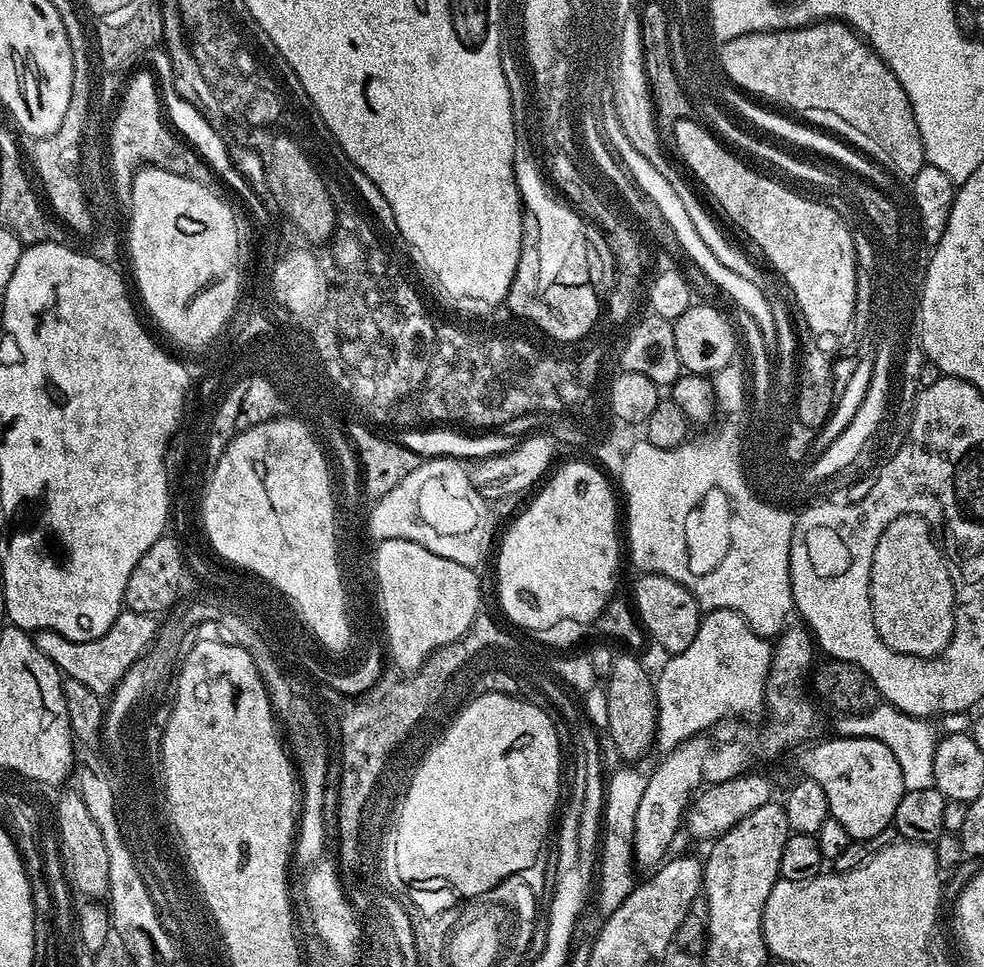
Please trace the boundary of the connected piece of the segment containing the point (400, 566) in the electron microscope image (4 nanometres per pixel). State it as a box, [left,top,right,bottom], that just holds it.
[374,540,480,672]

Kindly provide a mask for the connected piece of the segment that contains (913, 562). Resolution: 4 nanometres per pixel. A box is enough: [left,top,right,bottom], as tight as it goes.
[870,514,956,656]

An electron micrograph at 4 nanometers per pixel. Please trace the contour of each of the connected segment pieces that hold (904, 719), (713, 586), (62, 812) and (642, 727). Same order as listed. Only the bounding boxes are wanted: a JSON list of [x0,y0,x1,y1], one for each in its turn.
[[833,702,938,791],[623,426,794,638],[56,791,110,898],[606,655,656,762]]

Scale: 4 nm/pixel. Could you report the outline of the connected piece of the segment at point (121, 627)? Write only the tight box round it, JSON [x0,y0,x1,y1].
[34,610,157,697]

